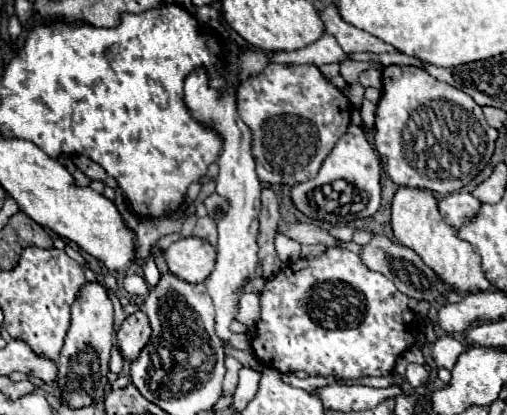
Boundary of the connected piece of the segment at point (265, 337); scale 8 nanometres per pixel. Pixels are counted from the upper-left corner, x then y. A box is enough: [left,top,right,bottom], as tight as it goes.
[252,248,414,376]

